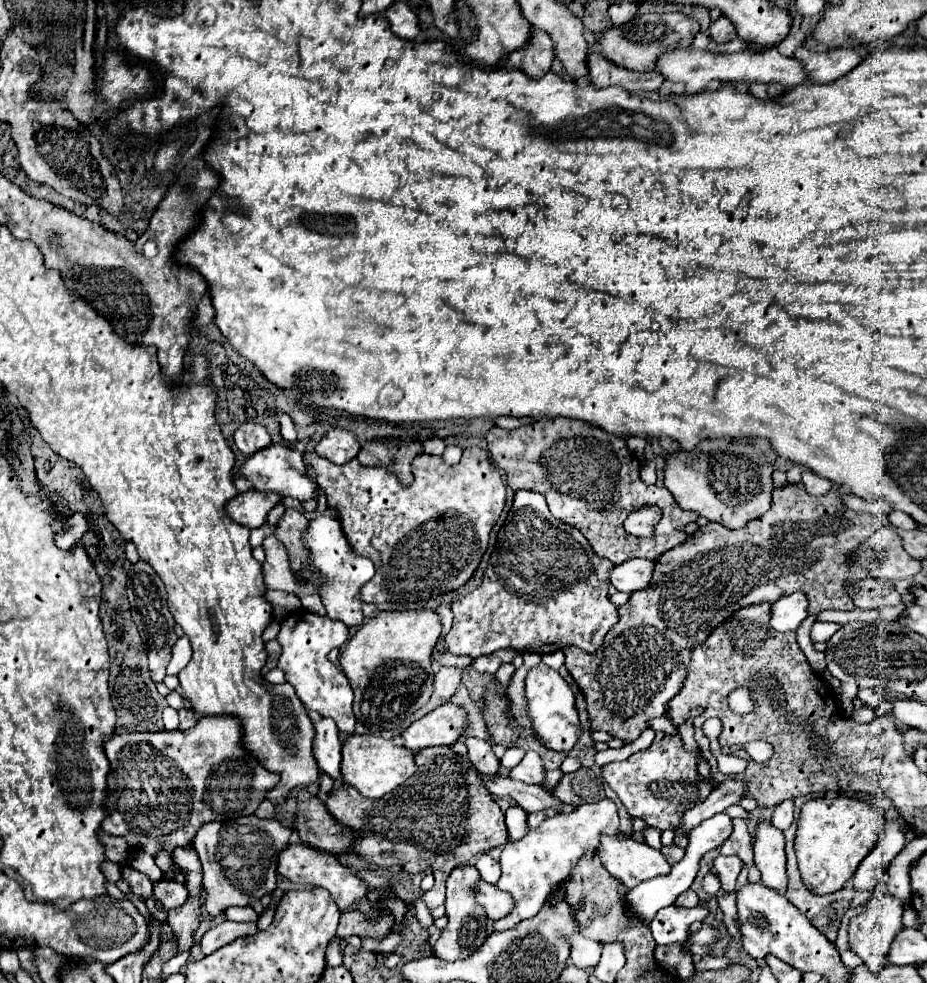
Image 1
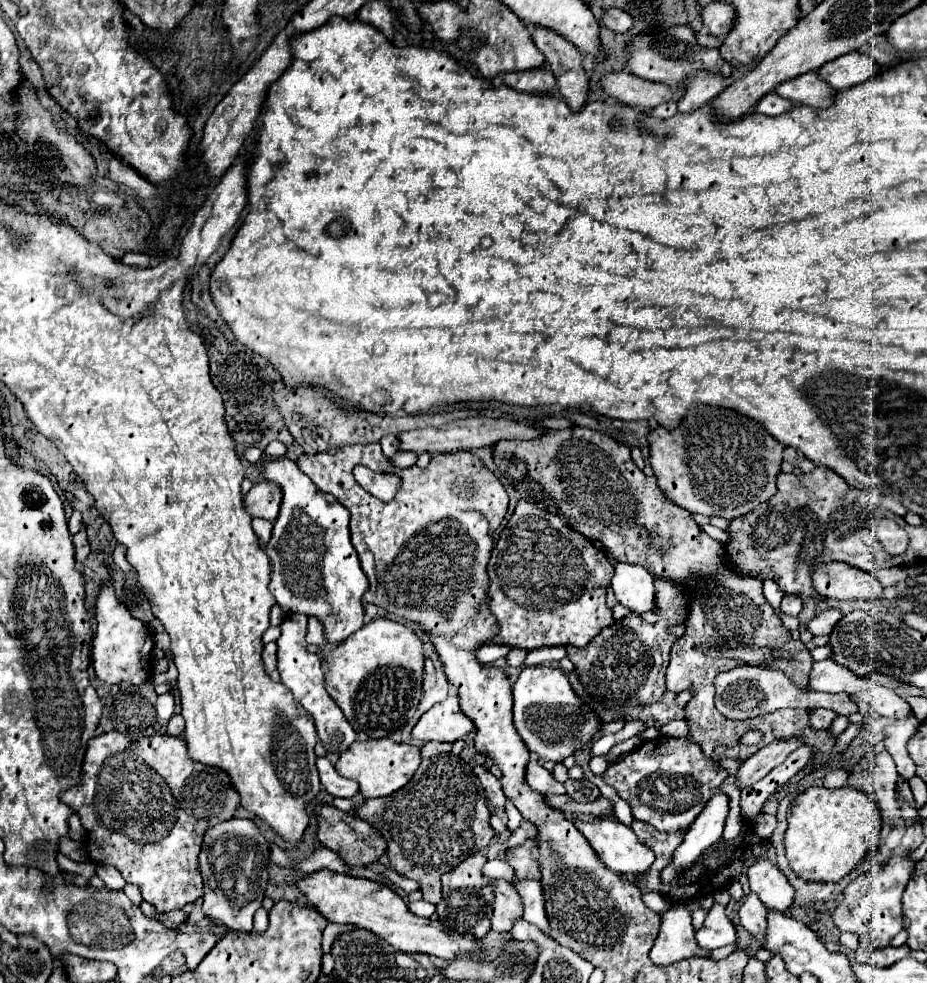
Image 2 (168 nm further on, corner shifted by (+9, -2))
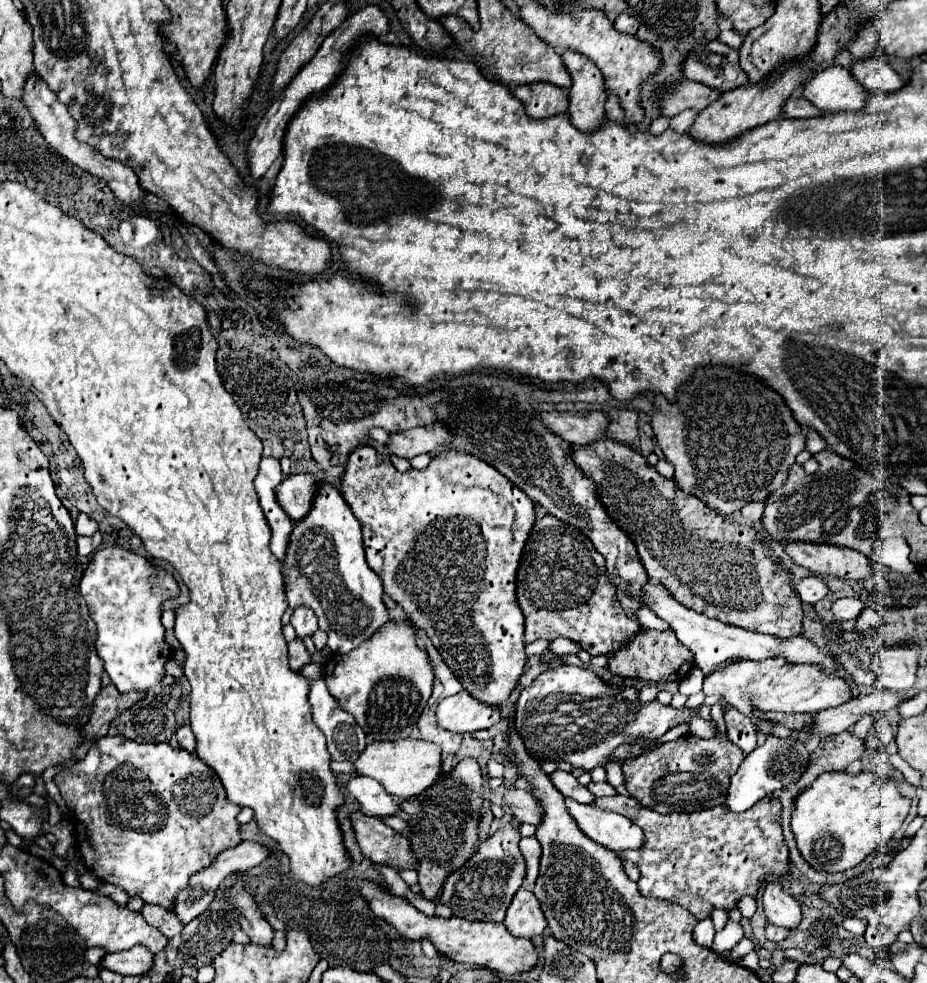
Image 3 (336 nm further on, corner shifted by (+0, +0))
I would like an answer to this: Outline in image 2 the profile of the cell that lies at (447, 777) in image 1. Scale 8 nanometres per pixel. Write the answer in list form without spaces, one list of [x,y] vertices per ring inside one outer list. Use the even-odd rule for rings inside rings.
[[[438,754],[434,758],[422,760],[414,778],[404,788],[386,798],[366,800],[366,804],[360,806],[356,814],[358,818],[370,822],[386,838],[388,842],[386,858],[390,860],[388,864],[398,874],[418,882],[422,888],[422,898],[432,904],[440,902],[440,876],[452,872],[470,854],[484,850],[490,838],[494,836],[494,830],[488,824],[490,812],[486,808],[484,788],[480,786],[480,780],[474,776],[472,766],[456,754]]]

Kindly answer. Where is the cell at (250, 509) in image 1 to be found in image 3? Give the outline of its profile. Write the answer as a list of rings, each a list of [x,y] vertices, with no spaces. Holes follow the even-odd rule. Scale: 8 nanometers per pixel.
[[[295,474],[287,476],[275,490],[277,502],[281,508],[285,508],[287,516],[295,522],[305,516],[309,510],[309,504],[313,500],[313,488],[317,480],[313,474]]]

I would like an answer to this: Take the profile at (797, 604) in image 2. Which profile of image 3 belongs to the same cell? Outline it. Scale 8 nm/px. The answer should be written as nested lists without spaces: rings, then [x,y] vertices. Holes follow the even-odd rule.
[[[803,578],[799,584],[797,584],[797,594],[801,598],[803,604],[815,604],[819,602],[821,598],[825,598],[827,594],[827,586],[823,584],[821,578]]]

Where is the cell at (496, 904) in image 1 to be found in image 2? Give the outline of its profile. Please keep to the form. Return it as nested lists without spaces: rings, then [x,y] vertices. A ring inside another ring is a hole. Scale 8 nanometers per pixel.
[[[496,880],[494,886],[496,902],[494,902],[494,914],[492,914],[492,928],[496,932],[510,932],[514,922],[522,918],[524,904],[516,888],[504,880]]]

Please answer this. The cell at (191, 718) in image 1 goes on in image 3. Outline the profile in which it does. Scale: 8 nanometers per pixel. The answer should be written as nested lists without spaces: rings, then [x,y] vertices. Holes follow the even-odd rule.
[[[181,726],[181,728],[177,730],[177,740],[179,740],[179,744],[181,744],[185,750],[195,752],[195,734],[193,734],[191,726]]]

